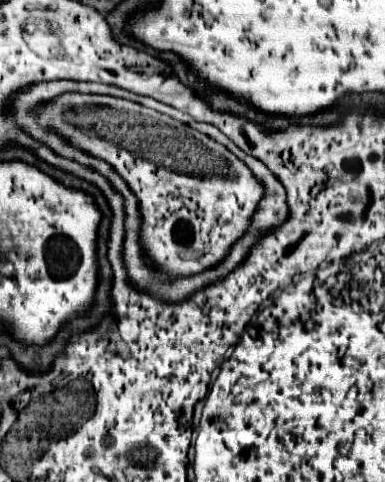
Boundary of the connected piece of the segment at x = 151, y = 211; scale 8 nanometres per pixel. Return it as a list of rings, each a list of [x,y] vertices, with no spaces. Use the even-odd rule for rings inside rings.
[[[67,92],[39,104],[35,118],[41,126],[45,126],[45,130],[57,132],[77,150],[83,150],[89,156],[113,166],[115,172],[127,182],[139,200],[141,250],[159,272],[167,274],[167,278],[187,278],[221,264],[227,258],[231,246],[247,232],[253,214],[265,196],[265,186],[255,178],[253,170],[225,146],[219,146],[219,142],[207,138],[187,124],[137,102],[115,96]],[[181,198],[193,202],[195,210],[189,210]]]

